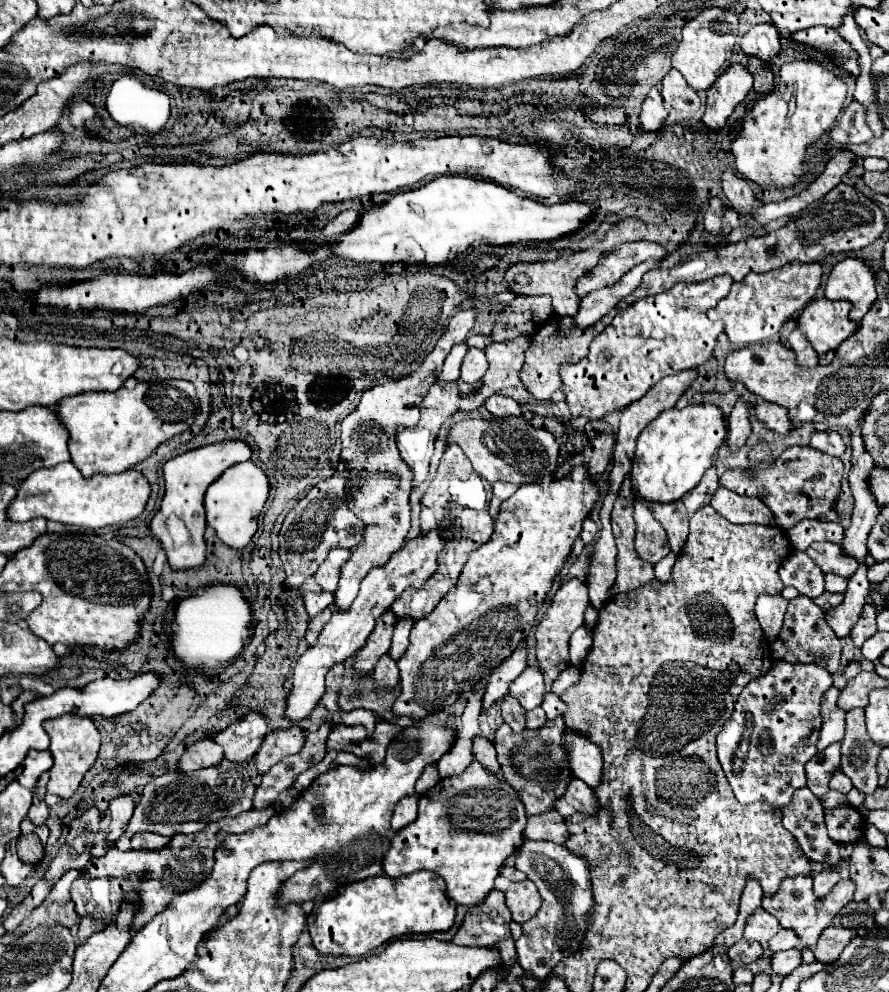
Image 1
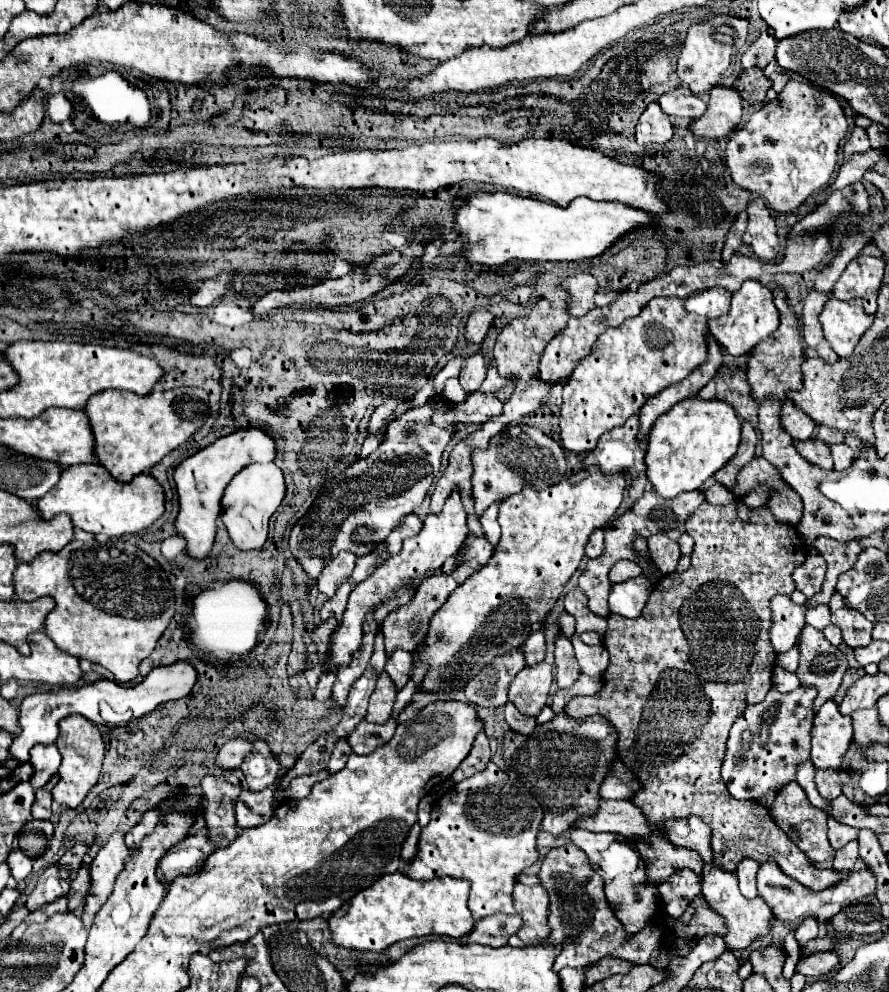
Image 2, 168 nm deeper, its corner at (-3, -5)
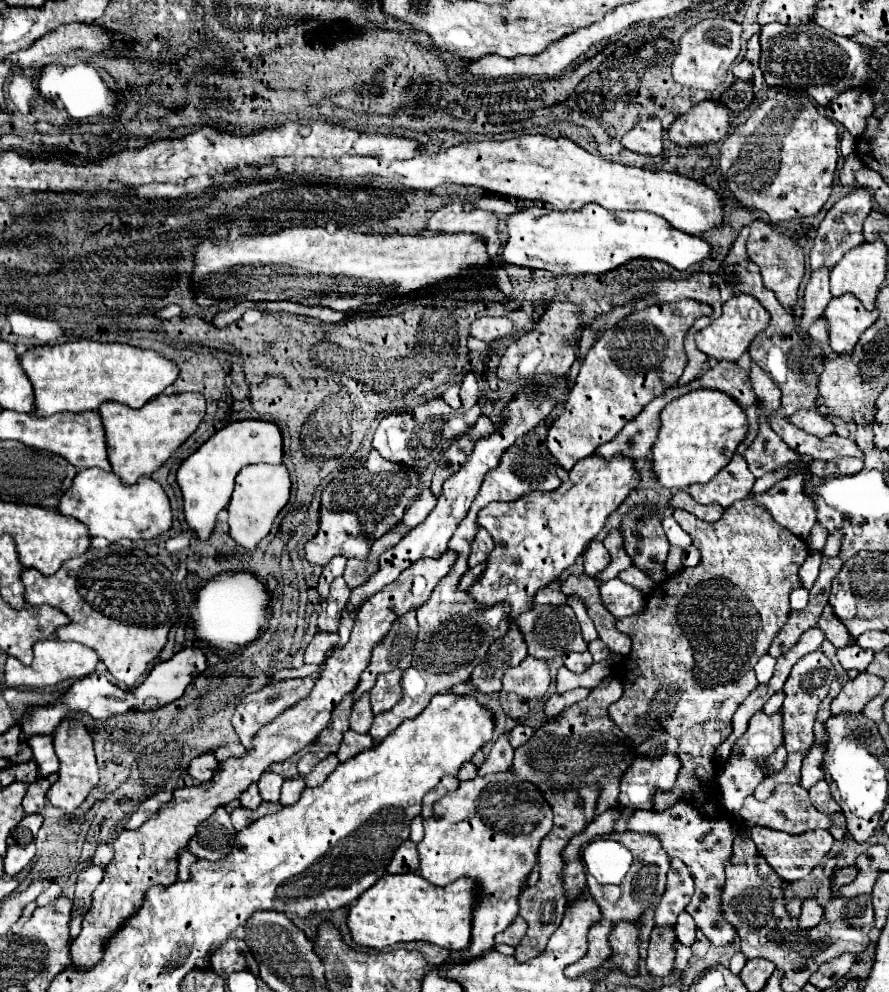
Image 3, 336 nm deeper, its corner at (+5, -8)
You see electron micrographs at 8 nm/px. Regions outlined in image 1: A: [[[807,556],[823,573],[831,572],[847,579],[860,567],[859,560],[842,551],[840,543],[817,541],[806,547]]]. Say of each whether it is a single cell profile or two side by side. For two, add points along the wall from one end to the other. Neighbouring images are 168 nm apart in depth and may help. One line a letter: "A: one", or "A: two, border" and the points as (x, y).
A: one

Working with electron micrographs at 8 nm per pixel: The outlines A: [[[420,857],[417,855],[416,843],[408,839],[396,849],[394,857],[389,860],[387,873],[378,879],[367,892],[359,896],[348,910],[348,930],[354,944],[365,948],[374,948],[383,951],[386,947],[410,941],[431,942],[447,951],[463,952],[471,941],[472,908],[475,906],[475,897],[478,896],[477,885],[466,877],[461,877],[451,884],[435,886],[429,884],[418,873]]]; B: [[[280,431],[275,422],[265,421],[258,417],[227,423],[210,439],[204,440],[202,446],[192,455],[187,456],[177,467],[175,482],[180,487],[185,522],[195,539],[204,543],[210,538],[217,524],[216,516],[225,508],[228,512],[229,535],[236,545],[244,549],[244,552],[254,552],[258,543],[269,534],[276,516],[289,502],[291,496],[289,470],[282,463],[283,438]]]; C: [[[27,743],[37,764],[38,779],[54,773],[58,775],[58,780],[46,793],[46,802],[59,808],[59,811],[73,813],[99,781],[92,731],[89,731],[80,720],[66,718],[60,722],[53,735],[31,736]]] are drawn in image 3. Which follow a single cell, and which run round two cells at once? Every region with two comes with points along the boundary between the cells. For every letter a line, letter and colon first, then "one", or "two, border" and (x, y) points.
A: two, border (417, 872), (402, 873), (387, 873)
B: two, border (281, 463), (258, 462), (246, 465), (235, 476), (234, 486), (226, 507)
C: two, border (53, 735), (52, 745), (58, 761), (57, 773)

